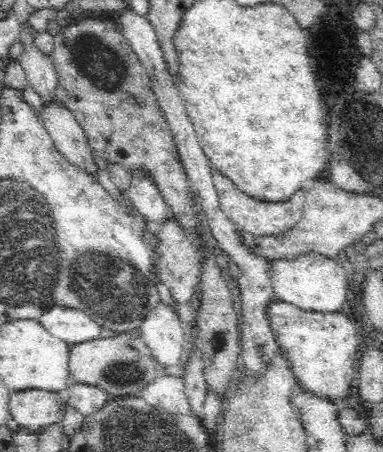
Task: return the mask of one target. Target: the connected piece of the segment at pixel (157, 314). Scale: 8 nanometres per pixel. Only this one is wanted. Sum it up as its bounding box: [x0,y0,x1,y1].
[137,303,187,369]

